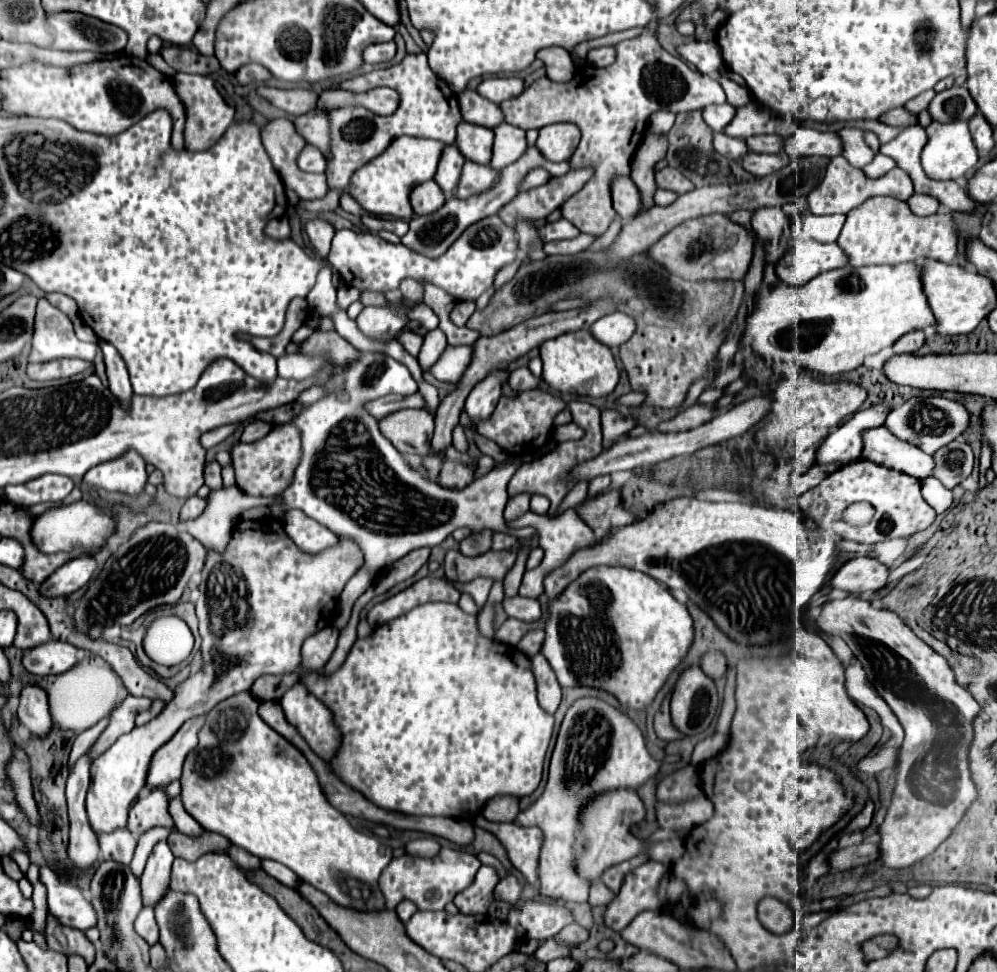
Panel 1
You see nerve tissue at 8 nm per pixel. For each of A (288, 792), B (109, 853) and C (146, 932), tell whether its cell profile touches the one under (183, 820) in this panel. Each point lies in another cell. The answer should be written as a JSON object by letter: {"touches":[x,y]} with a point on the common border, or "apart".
{"A":{"touches":[190,814]},"B":"apart","C":"apart"}

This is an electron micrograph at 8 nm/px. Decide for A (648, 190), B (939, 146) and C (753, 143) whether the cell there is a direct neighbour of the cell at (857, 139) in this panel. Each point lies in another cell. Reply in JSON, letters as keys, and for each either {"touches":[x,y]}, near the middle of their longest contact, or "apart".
{"A":"apart","B":"apart","C":"apart"}

